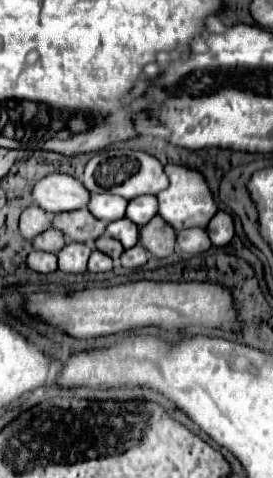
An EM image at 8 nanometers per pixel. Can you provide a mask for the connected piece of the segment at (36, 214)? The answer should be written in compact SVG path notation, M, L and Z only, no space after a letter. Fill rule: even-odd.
M31 205L29 209L25 209L21 213L19 219L19 231L23 235L23 239L33 241L37 235L41 235L43 231L47 231L51 227L51 215L45 213L43 209Z

